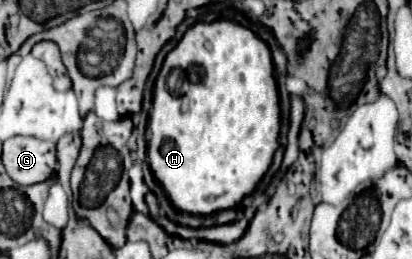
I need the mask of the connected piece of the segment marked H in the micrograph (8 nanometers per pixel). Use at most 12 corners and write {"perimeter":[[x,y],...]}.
{"perimeter":[[195,23],[147,161],[179,211],[253,193],[279,147],[267,43]]}

